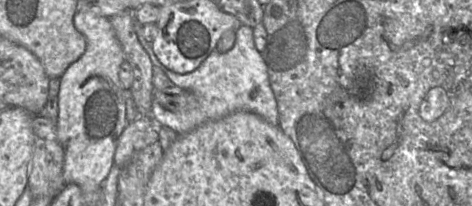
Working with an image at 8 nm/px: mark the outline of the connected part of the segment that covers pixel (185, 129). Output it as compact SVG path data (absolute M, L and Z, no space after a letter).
M135 23L135 31L142 47L150 56L153 68L162 71L174 86L189 90L197 97L197 107L185 112L170 112L152 100L150 115L159 126L168 127L182 135L236 111L248 111L272 125L278 125L276 100L270 87L267 66L254 45L253 28L240 26L235 31L234 46L229 51L220 53L214 50L198 68L187 74L178 74L166 69L155 57L151 43L144 40L140 24Z

